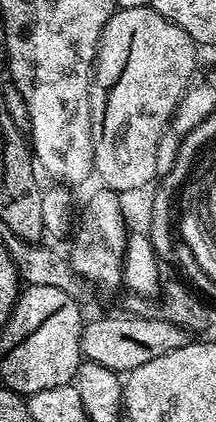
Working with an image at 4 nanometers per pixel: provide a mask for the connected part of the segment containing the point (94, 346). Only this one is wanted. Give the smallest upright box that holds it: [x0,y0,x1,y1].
[80,315,189,373]

